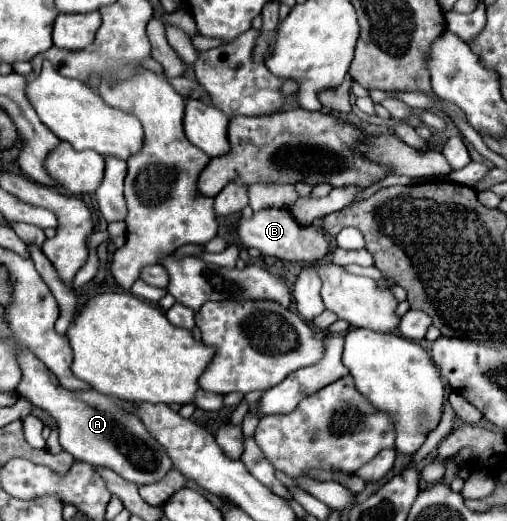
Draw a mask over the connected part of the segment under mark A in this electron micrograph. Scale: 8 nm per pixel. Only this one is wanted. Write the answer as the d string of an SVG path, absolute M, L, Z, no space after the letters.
M18 349L18 365L22 371L22 381L16 389L18 395L28 399L36 407L42 407L58 423L60 445L76 461L108 467L136 485L160 481L164 473L172 469L170 457L160 447L160 443L150 437L150 433L134 413L122 411L116 399L102 395L94 389L64 389L58 383L56 375L36 355L32 355L30 349Z

